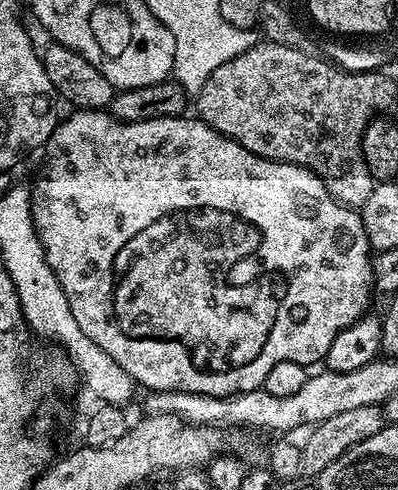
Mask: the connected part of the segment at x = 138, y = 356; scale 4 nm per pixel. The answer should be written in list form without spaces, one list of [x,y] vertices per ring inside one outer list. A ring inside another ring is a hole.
[[[75,109],[70,113],[72,115],[64,123],[63,120],[56,122],[55,130],[48,134],[45,144],[47,156],[43,159],[43,176],[36,181],[35,187],[30,188],[31,219],[43,246],[44,257],[47,259],[49,269],[53,271],[57,281],[63,286],[65,297],[68,298],[74,320],[80,325],[81,332],[85,333],[91,341],[96,342],[106,353],[109,353],[109,356],[117,361],[117,365],[129,375],[135,385],[140,388],[141,386],[148,387],[146,390],[151,393],[180,391],[181,393],[208,395],[209,397],[225,397],[226,395],[240,395],[246,391],[257,391],[262,388],[265,377],[269,377],[269,369],[273,369],[273,365],[277,365],[277,361],[297,361],[304,365],[312,365],[311,363],[317,362],[318,359],[319,362],[326,360],[329,345],[333,345],[333,337],[337,337],[337,333],[341,333],[341,329],[353,325],[368,314],[370,307],[367,306],[371,303],[371,295],[373,296],[373,248],[367,240],[367,225],[358,210],[348,207],[345,203],[338,203],[331,196],[329,189],[323,183],[323,178],[319,175],[292,163],[278,163],[272,159],[262,159],[259,155],[249,153],[249,149],[245,149],[240,143],[221,134],[220,131],[214,131],[209,124],[204,123],[198,117],[187,119],[188,117],[183,115],[165,115],[156,119],[138,119],[132,123],[123,123],[107,109]],[[191,203],[211,207],[235,207],[235,211],[243,211],[243,215],[247,215],[247,219],[255,219],[255,223],[259,223],[262,232],[267,235],[267,263],[279,263],[279,267],[287,267],[287,271],[291,271],[291,275],[295,275],[295,279],[291,279],[291,291],[287,304],[284,304],[283,323],[279,323],[279,327],[275,327],[275,331],[271,331],[271,343],[267,343],[267,351],[263,351],[259,359],[255,359],[255,362],[251,363],[250,366],[242,367],[242,370],[231,371],[231,374],[199,375],[197,370],[192,370],[192,367],[188,366],[186,357],[163,359],[163,351],[159,348],[162,346],[149,345],[146,339],[129,337],[116,322],[110,321],[111,309],[107,307],[107,302],[112,297],[114,258],[121,247],[125,245],[131,235],[134,235],[135,231],[143,227],[143,224],[150,223],[156,215],[162,215],[164,211],[171,211],[171,208],[191,207]]]

